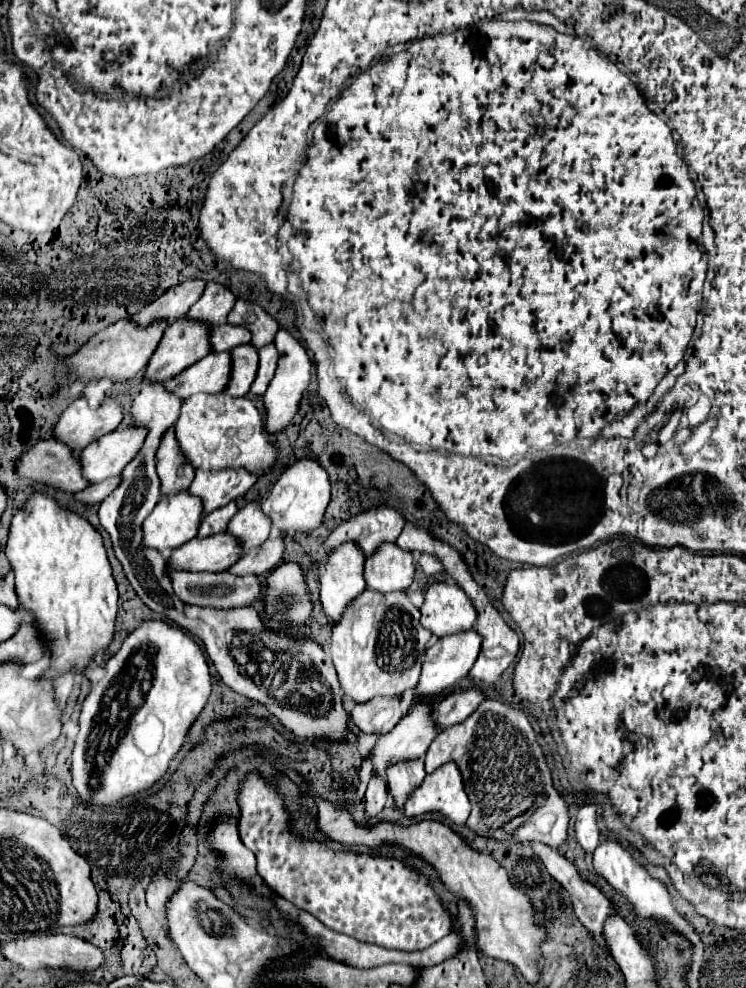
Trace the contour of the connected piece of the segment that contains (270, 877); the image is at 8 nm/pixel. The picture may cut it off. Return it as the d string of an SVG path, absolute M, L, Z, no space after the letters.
M258 773L248 775L246 783L240 787L238 803L242 811L238 821L240 839L256 855L260 877L284 899L318 917L326 927L332 927L334 931L354 937L358 941L400 951L422 951L452 931L450 915L438 903L438 897L428 885L426 877L416 875L406 863L374 855L334 853L324 843L300 841L294 833L290 833L288 817L282 805L282 795Z

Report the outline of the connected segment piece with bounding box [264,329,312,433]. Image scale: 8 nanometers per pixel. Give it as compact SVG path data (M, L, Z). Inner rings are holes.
M280 329L276 333L276 339L274 339L274 345L278 349L278 369L276 369L276 375L274 379L270 381L266 393L264 393L264 407L266 407L266 425L268 429L274 433L274 431L280 431L284 429L290 419L294 417L294 413L298 411L298 403L300 403L300 397L304 393L304 389L308 387L308 381L310 381L310 357L306 355L304 347L284 329Z

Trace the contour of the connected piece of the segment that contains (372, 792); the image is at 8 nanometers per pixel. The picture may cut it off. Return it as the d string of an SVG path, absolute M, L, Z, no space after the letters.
M372 775L368 789L366 789L366 819L374 819L376 815L382 813L386 805L388 793L386 793L386 783L380 775Z

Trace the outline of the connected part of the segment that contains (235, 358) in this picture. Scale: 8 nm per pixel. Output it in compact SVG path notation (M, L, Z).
M242 345L238 349L232 349L230 355L232 355L232 371L226 391L232 397L242 397L248 393L254 381L254 373L258 369L258 353L254 353L250 345Z

